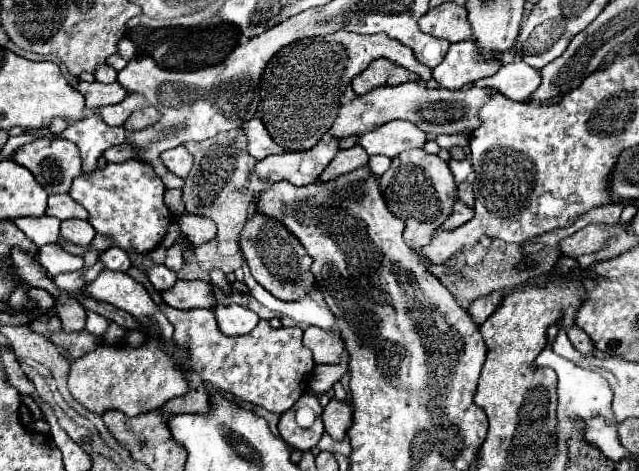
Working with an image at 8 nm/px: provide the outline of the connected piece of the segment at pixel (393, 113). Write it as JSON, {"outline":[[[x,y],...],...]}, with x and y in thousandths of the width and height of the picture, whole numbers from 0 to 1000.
{"outline":[[[629,176],[617,185],[588,185],[573,202],[560,202],[529,231],[523,265],[516,270],[520,291],[560,287],[563,278],[579,278],[595,261],[617,253],[632,253],[657,270],[664,282],[682,291],[692,282],[723,282],[729,274],[745,274],[751,265],[748,236],[764,210],[764,189],[736,185],[732,193],[704,193],[704,189],[670,189],[657,176]]]}

